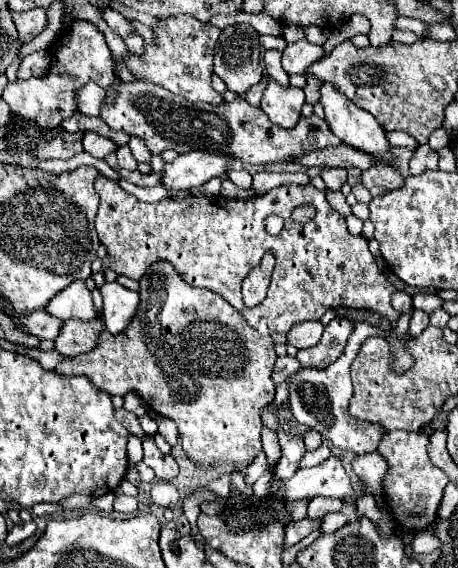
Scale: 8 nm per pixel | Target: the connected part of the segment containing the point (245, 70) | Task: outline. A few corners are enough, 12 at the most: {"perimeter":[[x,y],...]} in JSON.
{"perimeter":[[226,27],[214,73],[244,95],[262,79],[258,31]]}

